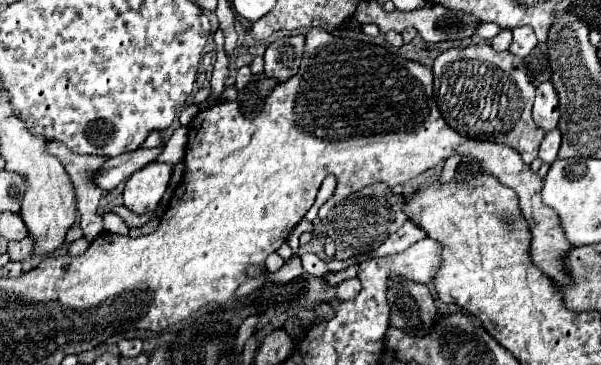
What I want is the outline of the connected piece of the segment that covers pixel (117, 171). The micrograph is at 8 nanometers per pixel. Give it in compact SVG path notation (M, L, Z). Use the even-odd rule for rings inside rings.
M160 145L156 149L136 149L136 151L122 153L122 155L116 155L112 159L108 159L102 165L102 169L98 171L96 183L102 189L112 191L120 181L128 179L132 173L136 173L142 167L146 167L148 163L156 161L156 157L162 153L162 149L164 149L164 145Z

